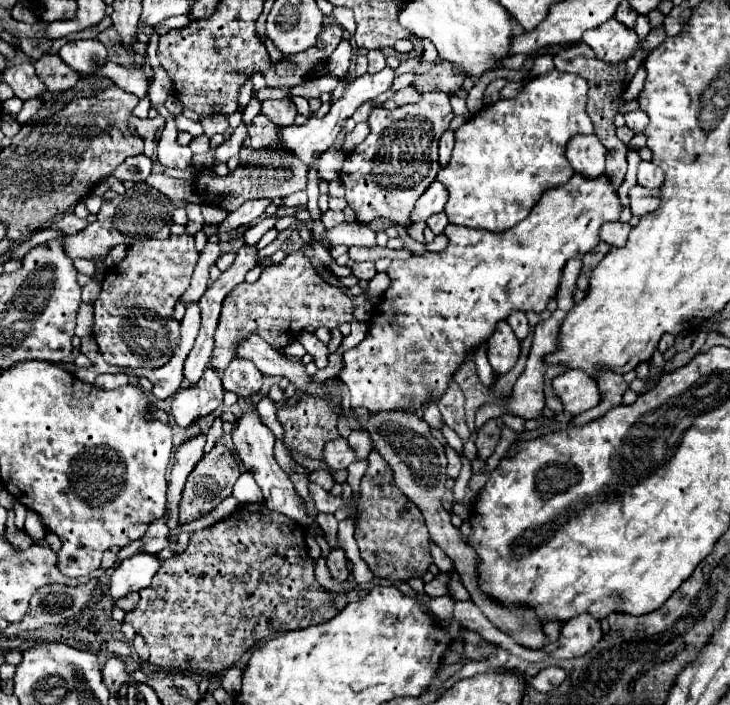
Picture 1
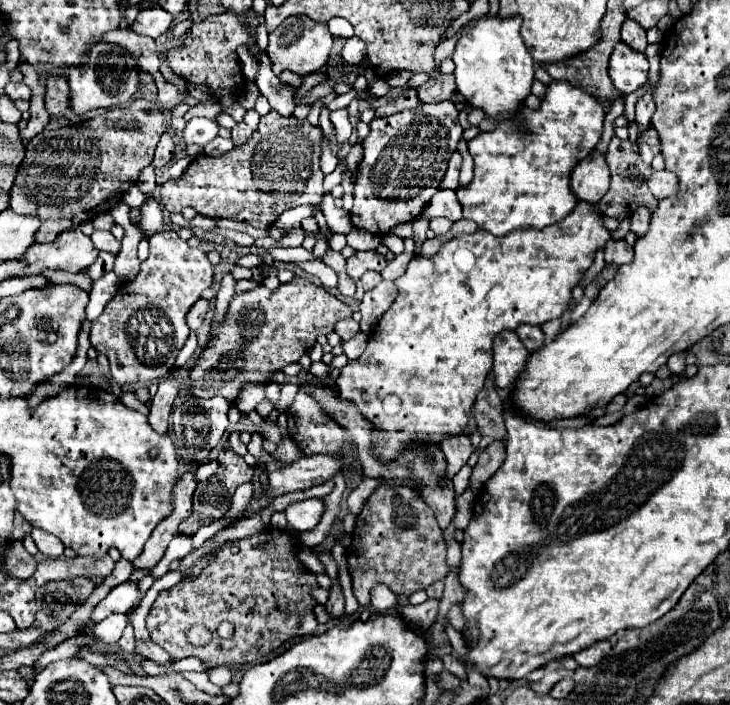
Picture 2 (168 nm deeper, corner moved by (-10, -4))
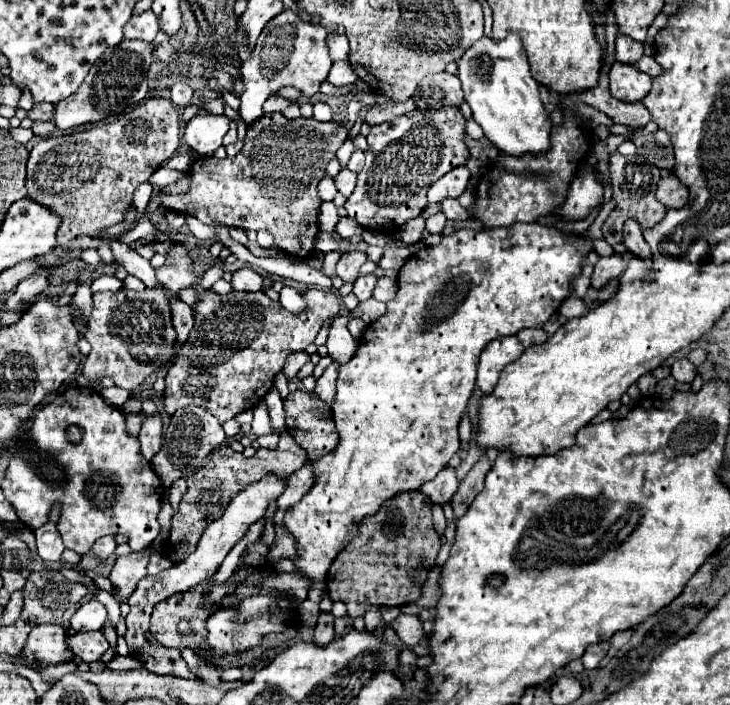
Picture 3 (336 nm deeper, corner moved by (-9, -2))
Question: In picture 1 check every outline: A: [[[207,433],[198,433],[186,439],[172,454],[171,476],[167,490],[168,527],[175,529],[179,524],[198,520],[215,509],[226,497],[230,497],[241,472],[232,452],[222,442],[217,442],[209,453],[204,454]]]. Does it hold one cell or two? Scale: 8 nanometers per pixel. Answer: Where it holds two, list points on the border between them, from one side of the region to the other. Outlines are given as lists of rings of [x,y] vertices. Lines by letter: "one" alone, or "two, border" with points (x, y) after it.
A: two, border (205, 454), (191, 470), (181, 490), (178, 504), (178, 521), (180, 523)

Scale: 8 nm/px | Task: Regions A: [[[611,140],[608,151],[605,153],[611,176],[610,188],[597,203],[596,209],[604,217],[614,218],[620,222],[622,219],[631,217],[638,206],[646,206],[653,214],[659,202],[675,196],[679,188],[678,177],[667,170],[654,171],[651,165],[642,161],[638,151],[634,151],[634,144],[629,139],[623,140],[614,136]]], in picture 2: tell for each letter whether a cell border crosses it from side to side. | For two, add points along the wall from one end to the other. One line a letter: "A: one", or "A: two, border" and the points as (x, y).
A: two, border (653, 170), (646, 183), (649, 191), (659, 201)

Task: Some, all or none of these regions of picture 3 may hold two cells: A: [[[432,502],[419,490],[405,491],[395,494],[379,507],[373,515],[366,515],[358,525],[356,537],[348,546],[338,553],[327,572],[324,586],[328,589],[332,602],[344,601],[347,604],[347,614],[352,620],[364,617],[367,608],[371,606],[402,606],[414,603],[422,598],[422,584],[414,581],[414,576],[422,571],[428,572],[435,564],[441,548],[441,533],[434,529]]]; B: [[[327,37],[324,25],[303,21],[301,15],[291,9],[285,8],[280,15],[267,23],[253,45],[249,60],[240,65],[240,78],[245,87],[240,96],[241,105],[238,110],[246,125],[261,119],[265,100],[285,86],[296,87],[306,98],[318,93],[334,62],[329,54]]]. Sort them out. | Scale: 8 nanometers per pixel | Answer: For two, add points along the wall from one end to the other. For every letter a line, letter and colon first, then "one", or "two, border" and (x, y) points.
A: one
B: one

